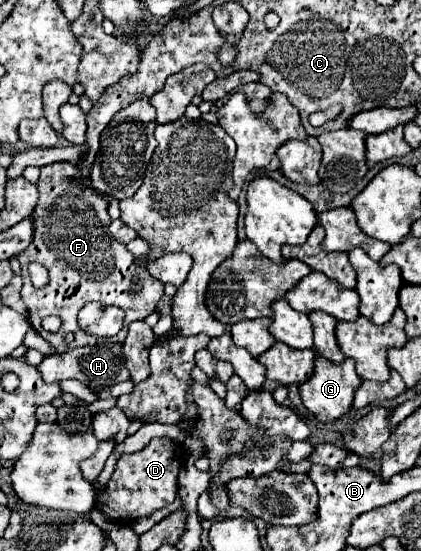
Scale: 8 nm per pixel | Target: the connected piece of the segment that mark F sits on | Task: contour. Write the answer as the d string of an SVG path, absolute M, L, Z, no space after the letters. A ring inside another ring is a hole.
M45 165L41 167L41 177L37 183L39 189L39 201L33 209L33 241L31 245L19 253L21 261L21 277L23 277L23 289L21 299L27 305L29 321L33 329L47 339L53 347L57 347L59 353L65 353L71 347L85 347L97 341L103 341L101 337L87 335L77 325L77 311L89 303L99 301L107 305L121 307L125 315L123 329L111 337L113 343L123 343L127 337L127 327L133 321L141 321L147 315L151 315L163 297L163 283L153 279L149 271L143 265L137 265L133 253L127 251L125 245L113 239L109 233L111 217L107 213L107 199L99 195L93 187L77 185L73 179L77 179L79 169L75 165ZM31 261L37 261L47 267L49 271L49 285L43 289L35 289L29 281L27 265ZM137 277L137 283L141 283L141 291L133 293L131 285ZM45 315L59 315L63 319L63 325L57 333L47 333L41 327L41 319ZM73 333L75 341L71 345L65 343L65 335Z

